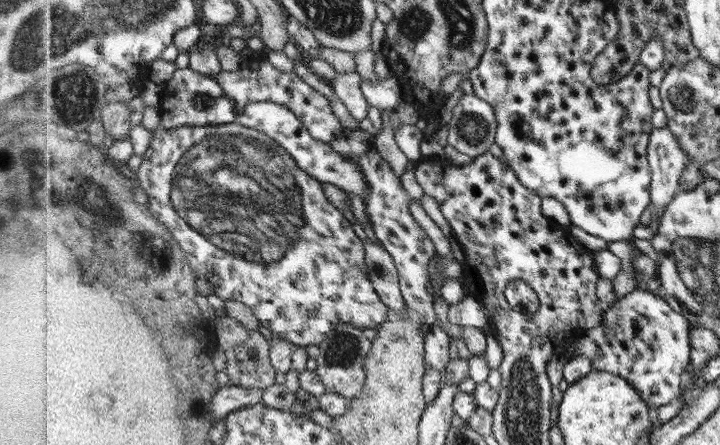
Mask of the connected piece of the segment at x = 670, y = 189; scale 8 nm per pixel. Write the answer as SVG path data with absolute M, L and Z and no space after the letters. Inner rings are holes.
M668 127L654 129L648 146L649 167L652 171L653 216L663 215L668 203L675 197L681 174L691 162L689 154L680 146Z

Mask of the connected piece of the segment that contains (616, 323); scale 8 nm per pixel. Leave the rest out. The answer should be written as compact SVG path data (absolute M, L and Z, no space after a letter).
M636 288L605 309L601 326L584 333L574 357L590 360L593 371L610 372L628 380L651 406L668 405L682 392L681 380L691 365L689 320L666 303L665 298Z

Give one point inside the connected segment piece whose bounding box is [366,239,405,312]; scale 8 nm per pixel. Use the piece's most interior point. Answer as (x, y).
(382, 270)

